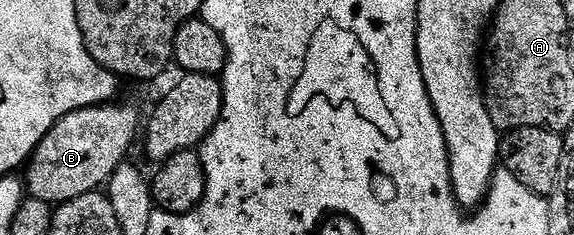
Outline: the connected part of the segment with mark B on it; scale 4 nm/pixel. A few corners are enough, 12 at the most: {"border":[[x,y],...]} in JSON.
{"border":[[134,105],[52,127],[24,169],[51,207],[99,192],[140,137]]}

